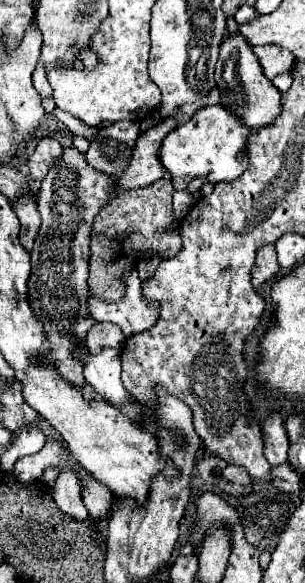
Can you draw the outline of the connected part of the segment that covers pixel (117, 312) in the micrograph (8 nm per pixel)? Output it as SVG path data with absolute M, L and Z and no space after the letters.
M136 269L124 271L122 283L126 291L122 301L116 303L98 299L92 291L88 291L88 315L96 321L116 323L126 337L132 337L144 329L150 329L156 323L156 309L140 301L140 277Z

